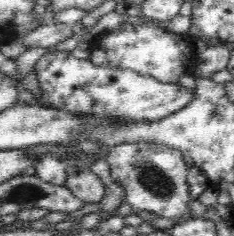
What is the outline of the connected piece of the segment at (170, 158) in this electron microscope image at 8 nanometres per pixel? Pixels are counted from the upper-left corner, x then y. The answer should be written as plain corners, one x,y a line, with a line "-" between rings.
135,142
111,146
106,152
105,161
111,166
111,182
123,187
125,202
158,217
189,215
188,167
179,150
159,143

